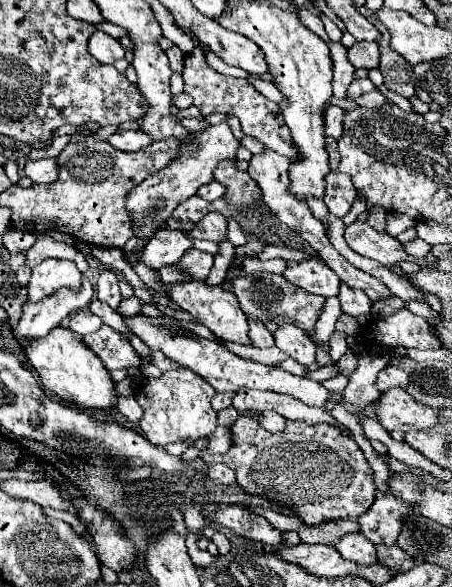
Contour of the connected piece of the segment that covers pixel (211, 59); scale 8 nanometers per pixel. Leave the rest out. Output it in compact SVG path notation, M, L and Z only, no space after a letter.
M205 48L205 56L206 56L207 64L211 68L215 69L217 72L223 75L227 75L235 78L244 78L244 79L246 79L248 76L253 76L269 82L273 81L273 77L269 73L262 76L258 76L258 75L250 74L241 68L227 65L219 57L217 57L211 50L207 48Z

